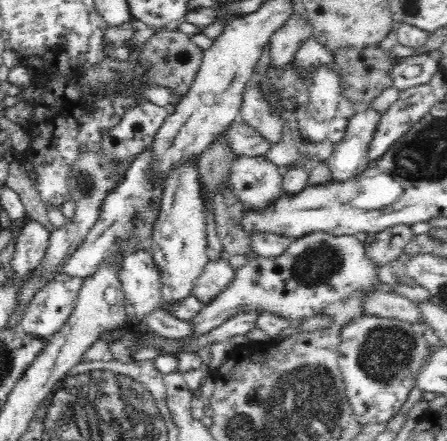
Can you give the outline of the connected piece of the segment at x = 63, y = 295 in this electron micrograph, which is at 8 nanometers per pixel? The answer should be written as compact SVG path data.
M56 274L32 295L20 315L18 329L34 338L46 340L56 333L72 311L82 278Z

